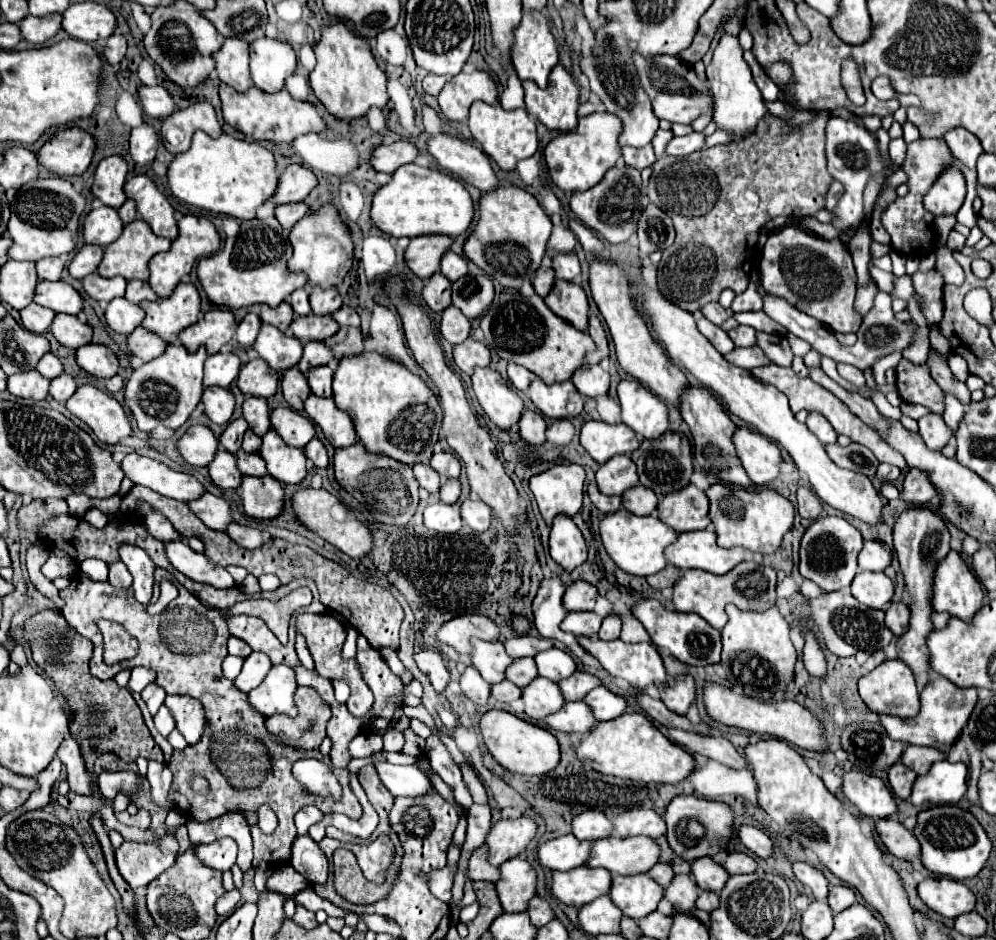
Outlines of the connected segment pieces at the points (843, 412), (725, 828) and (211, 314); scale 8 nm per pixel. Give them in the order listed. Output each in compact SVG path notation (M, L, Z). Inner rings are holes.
M772 363L758 367L758 369L752 369L750 373L752 373L756 379L766 381L766 383L774 385L778 391L782 391L782 393L788 397L788 401L790 401L792 413L798 413L800 409L816 411L816 413L820 413L820 415L824 415L824 417L828 419L828 423L834 427L834 431L836 431L838 435L846 435L846 437L850 437L854 443L860 443L860 445L868 447L868 449L876 455L876 459L878 459L880 463L890 463L890 465L896 465L896 467L900 467L900 469L906 467L906 461L904 461L898 453L894 453L894 449L890 449L890 447L874 433L874 429L870 429L866 423L862 423L854 413L850 413L850 409L848 409L842 401L838 401L830 391L826 391L824 387L816 385L814 381L810 381L810 377L800 379L800 377L796 377L791 367L781 367Z
M678 795L670 801L670 805L666 807L666 813L664 813L664 819L666 819L666 825L668 825L668 831L666 831L666 839L668 839L668 845L672 847L672 851L676 855L680 855L684 861L694 861L702 855L714 855L718 853L724 845L726 845L726 839L732 835L732 809L726 805L726 803L718 803L718 801L708 801L708 799L702 799L702 797L694 797L694 795ZM682 819L696 819L706 831L704 831L704 837L694 845L694 847L688 847L684 845L682 841L678 841L676 837L676 825L682 821Z
M212 309L198 323L184 329L178 339L188 349L188 353L196 353L198 347L206 347L208 355L220 351L226 345L236 329L236 319L228 309Z

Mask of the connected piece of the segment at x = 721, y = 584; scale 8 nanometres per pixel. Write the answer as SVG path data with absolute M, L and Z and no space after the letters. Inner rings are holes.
M744 561L740 565L736 565L732 571L724 573L724 575L714 575L714 573L706 573L702 569L688 569L674 585L674 595L672 595L672 603L676 611L686 611L686 613L696 613L702 619L706 619L714 629L722 629L726 625L726 611L724 607L728 603L734 603L738 609L742 611L766 611L774 605L776 601L776 571L766 567L766 565L756 565L754 561Z

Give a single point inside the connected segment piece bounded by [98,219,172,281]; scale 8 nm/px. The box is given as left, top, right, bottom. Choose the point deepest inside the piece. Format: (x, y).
(128, 256)

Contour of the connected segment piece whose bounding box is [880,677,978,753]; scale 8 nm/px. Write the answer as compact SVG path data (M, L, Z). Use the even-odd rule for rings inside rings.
M938 677L934 681L930 681L924 691L922 691L922 709L916 717L912 719L900 719L900 717L882 717L882 725L886 729L886 733L890 737L894 737L896 741L908 743L908 745L924 745L924 747L934 747L942 753L948 753L950 747L954 745L954 741L958 739L962 727L966 725L974 705L978 701L978 689L968 687L962 689L958 685L954 685L952 681Z

